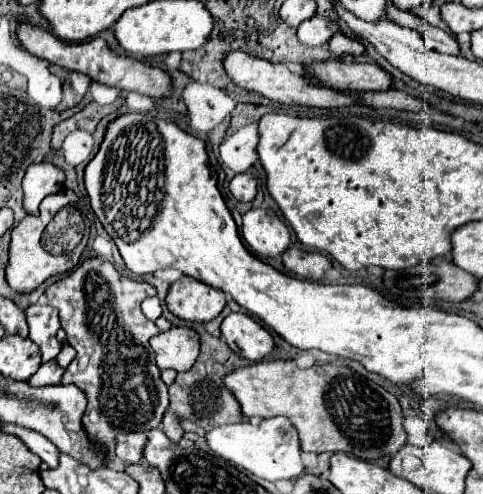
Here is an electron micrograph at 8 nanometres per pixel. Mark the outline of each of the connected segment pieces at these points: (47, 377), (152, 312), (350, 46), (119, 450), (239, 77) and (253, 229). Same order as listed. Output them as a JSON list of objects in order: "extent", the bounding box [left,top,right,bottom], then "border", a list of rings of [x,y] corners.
[{"extent":[27,361,63,385],"border":[[[47,361],[39,367],[39,371],[27,381],[29,385],[59,385],[61,383],[61,375],[63,375],[63,369],[57,365],[57,361]]]},{"extent":[143,297,163,321],"border":[[[147,297],[147,301],[143,301],[143,313],[145,313],[145,317],[149,317],[151,321],[155,321],[155,319],[163,313],[163,307],[161,307],[159,297]]]},{"extent":[329,33,365,57],"border":[[[335,33],[331,39],[329,39],[329,51],[335,55],[335,57],[345,57],[345,55],[353,55],[353,57],[359,57],[365,47],[359,43],[359,41],[353,41],[341,33]]]},{"extent":[115,433,147,463],"border":[[[127,433],[117,437],[115,455],[125,463],[139,463],[143,457],[143,443],[147,443],[145,433]]]},{"extent":[223,51,351,107],"border":[[[231,51],[227,53],[227,57],[223,59],[223,67],[225,67],[225,73],[231,77],[231,81],[235,85],[239,85],[241,89],[247,89],[247,91],[257,91],[265,97],[269,97],[271,101],[277,101],[277,103],[299,103],[299,105],[309,105],[309,107],[343,107],[343,105],[351,105],[351,97],[345,97],[345,95],[339,95],[331,89],[319,89],[319,87],[311,87],[303,81],[303,77],[291,73],[283,63],[271,63],[267,59],[261,59],[261,57],[251,57],[243,51]]]},{"extent":[243,209,291,257],"border":[[[251,209],[243,215],[243,237],[259,257],[281,257],[291,245],[287,225],[271,209]]]}]

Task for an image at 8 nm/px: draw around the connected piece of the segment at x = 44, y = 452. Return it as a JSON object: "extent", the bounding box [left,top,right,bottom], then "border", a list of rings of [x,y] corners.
{"extent":[1,423,59,469],"border":[[[1,423],[1,425],[3,425],[5,433],[13,433],[17,437],[21,437],[23,443],[49,465],[49,469],[55,469],[55,465],[59,465],[59,449],[47,437],[43,437],[43,435],[39,435],[35,431],[29,431],[25,427],[7,425],[7,423]]]}

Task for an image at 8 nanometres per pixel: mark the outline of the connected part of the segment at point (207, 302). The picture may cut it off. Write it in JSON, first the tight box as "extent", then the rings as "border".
{"extent":[167,277,225,323],"border":[[[181,277],[171,283],[167,293],[167,307],[185,321],[207,323],[215,319],[225,307],[225,293],[193,277]]]}

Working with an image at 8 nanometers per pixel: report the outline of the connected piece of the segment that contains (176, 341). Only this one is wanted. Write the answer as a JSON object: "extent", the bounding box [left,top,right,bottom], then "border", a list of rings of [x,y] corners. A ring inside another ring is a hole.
{"extent":[151,327,199,371],"border":[[[171,327],[151,337],[159,369],[187,371],[199,357],[199,335],[189,327]]]}

